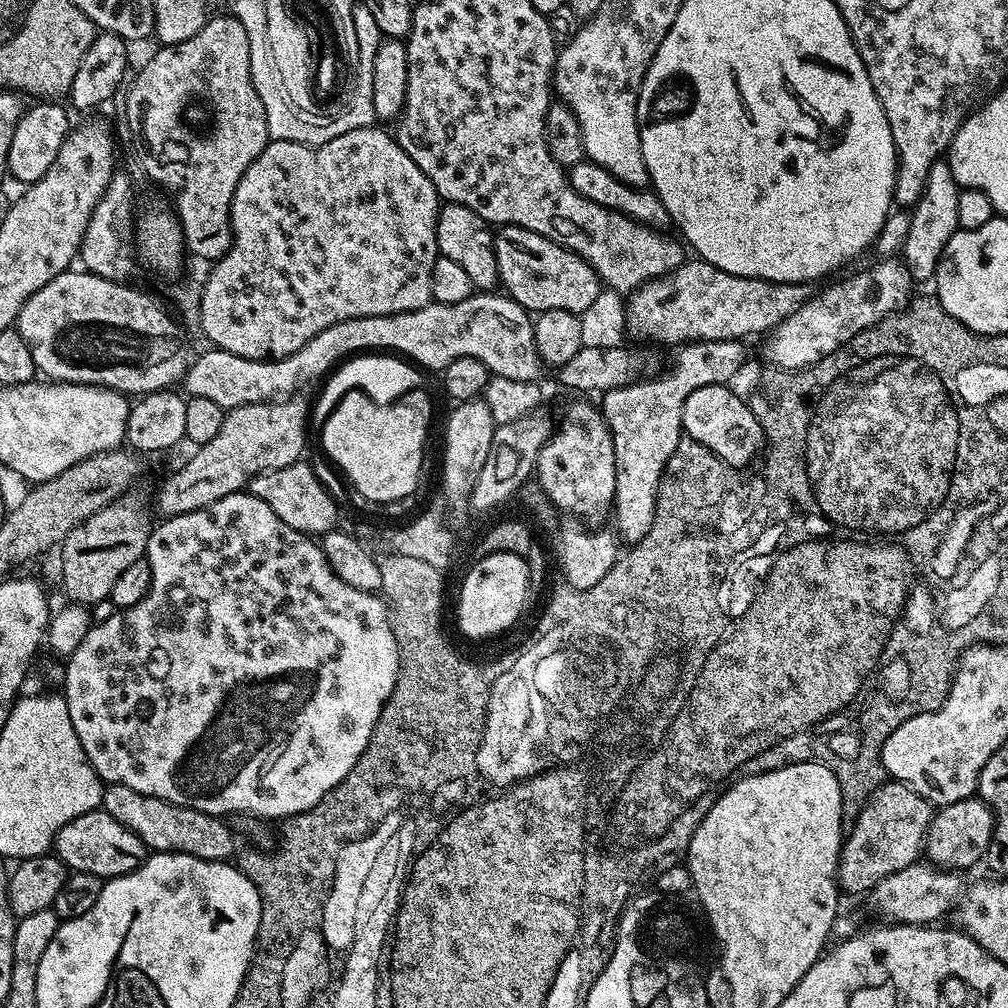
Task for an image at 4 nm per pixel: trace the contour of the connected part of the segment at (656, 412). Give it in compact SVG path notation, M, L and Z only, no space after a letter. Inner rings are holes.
M693 340L679 345L675 349L676 361L673 362L672 368L665 367L663 371L651 378L641 378L633 384L626 384L621 388L603 393L602 411L604 421L608 423L608 429L612 435L614 458L616 459L616 493L611 505L614 514L616 510L614 531L623 543L625 540L625 545L631 546L642 538L646 538L650 526L654 523L656 495L660 489L660 479L664 476L666 462L670 462L684 432L682 410L686 398L691 392L702 386L732 382L744 364L744 346L739 340Z

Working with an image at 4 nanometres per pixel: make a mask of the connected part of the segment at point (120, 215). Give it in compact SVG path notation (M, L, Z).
M122 172L113 173L111 181L103 196L100 198L90 222L83 234L83 242L78 253L81 264L87 271L95 276L114 280L117 282L129 279L136 263L136 254L131 241L126 242L126 236L130 234L134 220L134 208L132 212L132 186L129 178Z

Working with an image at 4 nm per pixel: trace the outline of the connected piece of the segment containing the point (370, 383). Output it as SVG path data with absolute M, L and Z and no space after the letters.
M369 353L351 357L341 363L325 381L326 386L315 404L312 404L311 423L316 426L323 425L336 408L337 402L348 392L362 391L379 404L392 404L408 392L421 389L422 375L423 371L417 365L394 354Z

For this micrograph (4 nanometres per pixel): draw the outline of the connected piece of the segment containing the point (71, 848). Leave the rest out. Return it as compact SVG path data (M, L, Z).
M102 810L78 814L74 822L66 822L66 826L58 830L51 851L64 863L65 868L98 874L103 880L113 880L116 876L138 870L138 866L142 866L150 855L150 849L144 845L142 838L138 838L138 834L126 830L122 822L114 822L114 818Z

